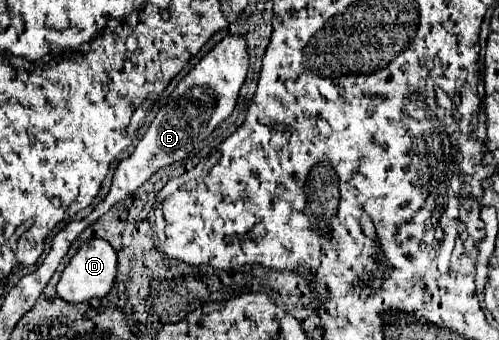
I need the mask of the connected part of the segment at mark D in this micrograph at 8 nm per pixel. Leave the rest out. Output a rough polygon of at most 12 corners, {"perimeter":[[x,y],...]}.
{"perimeter":[[90,239],[66,265],[58,295],[80,303],[108,295],[116,251]]}

